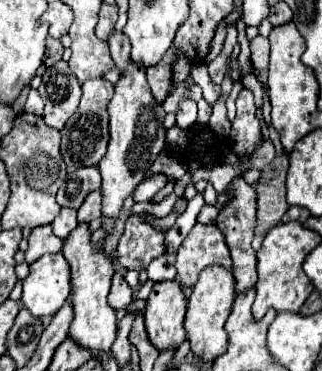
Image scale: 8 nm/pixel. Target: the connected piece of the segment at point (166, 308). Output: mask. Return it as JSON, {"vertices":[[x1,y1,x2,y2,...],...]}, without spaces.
{"vertices":[[161,281,153,285,145,307,145,329,157,351,177,349,185,341,185,309,187,301,177,281]]}

